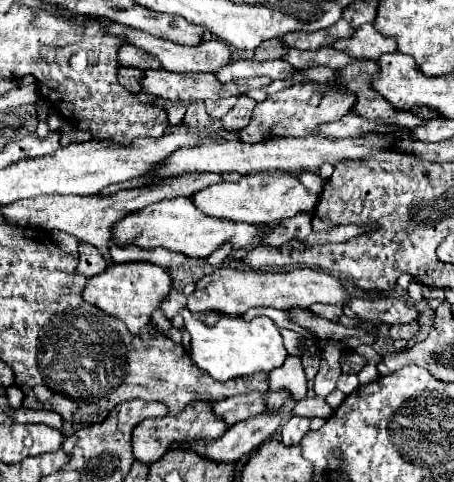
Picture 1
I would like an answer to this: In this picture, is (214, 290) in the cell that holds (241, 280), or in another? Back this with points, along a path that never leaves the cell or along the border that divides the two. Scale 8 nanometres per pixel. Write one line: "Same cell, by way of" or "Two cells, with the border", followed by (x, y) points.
Same cell, by way of (220, 282)

